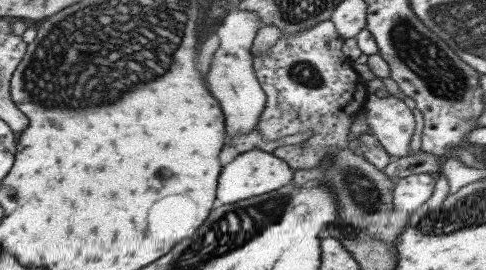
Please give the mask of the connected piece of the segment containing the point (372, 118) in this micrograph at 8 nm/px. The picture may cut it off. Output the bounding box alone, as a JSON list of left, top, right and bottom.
[365,94,414,158]

